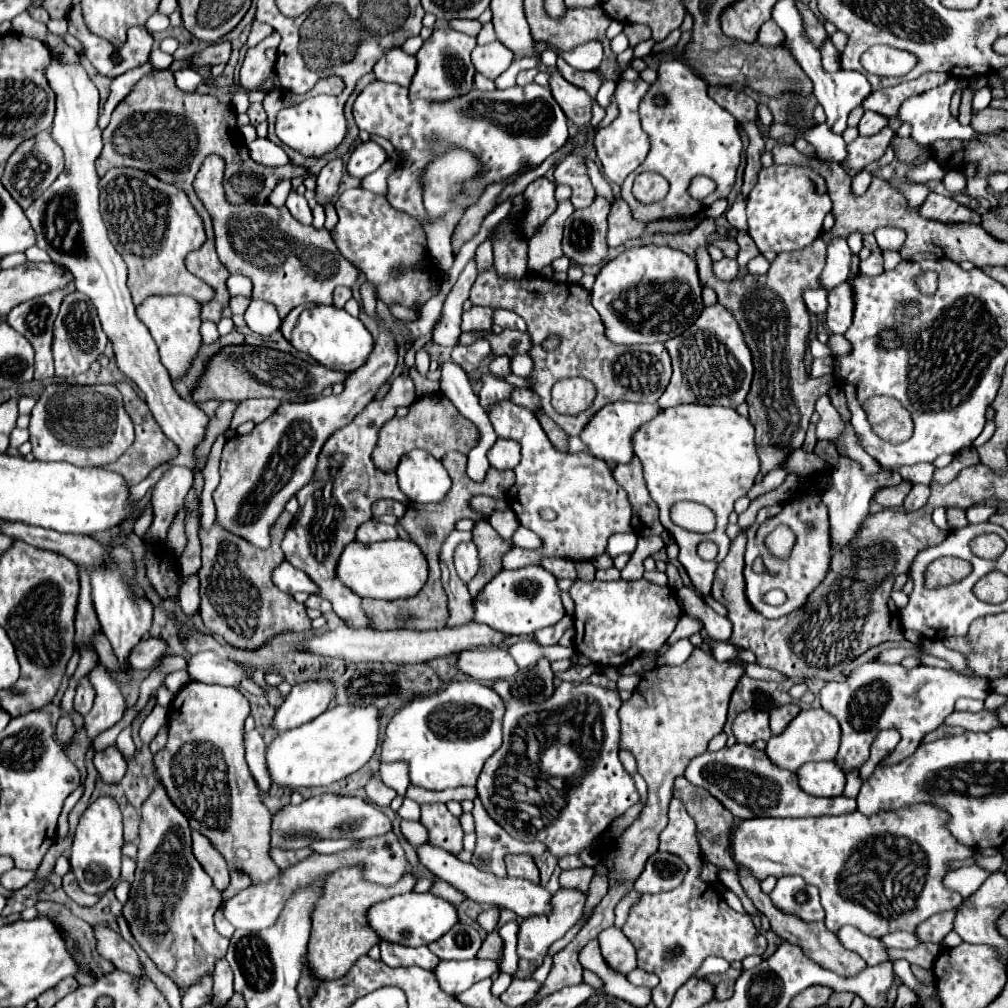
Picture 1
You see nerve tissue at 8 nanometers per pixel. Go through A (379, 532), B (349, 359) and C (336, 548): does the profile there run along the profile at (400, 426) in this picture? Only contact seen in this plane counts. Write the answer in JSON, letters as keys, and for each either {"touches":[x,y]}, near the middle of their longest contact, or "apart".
{"A":"apart","B":"apart","C":{"touches":[375,446]}}

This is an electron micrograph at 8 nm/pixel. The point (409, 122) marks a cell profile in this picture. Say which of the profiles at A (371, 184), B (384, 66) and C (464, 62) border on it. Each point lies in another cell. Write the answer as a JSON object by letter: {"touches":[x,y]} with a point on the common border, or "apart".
{"A":{"touches":[388,179]},"B":{"touches":[392,82]},"C":{"touches":[434,101]}}

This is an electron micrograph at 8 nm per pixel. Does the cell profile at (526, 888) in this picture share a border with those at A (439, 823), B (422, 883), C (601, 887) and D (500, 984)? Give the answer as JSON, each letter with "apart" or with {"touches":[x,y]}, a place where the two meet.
{"A":{"touches":[442,848]},"B":{"touches":[430,870]},"C":"apart","D":"apart"}

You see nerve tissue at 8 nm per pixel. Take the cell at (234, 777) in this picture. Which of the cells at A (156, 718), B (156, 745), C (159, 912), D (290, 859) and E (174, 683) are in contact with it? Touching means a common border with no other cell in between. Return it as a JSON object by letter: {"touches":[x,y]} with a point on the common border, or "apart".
{"A":{"touches":[168,716]},"B":{"touches":[166,741]},"C":{"touches":[174,803]},"D":{"touches":[273,860]},"E":{"touches":[182,687]}}

